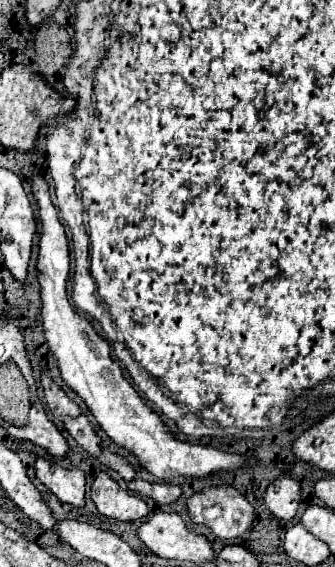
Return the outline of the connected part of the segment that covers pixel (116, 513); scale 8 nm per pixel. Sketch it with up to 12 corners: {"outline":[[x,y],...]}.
{"outline":[[106,472],[92,482],[98,512],[120,522],[148,516],[132,496]]}

